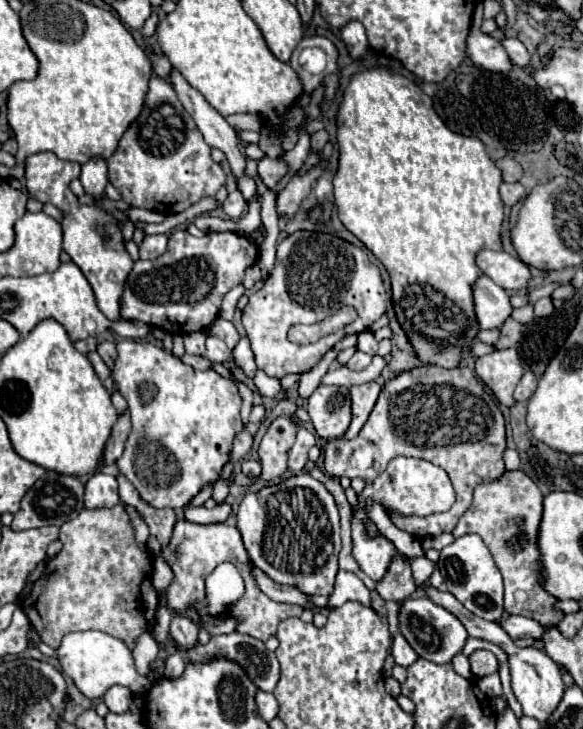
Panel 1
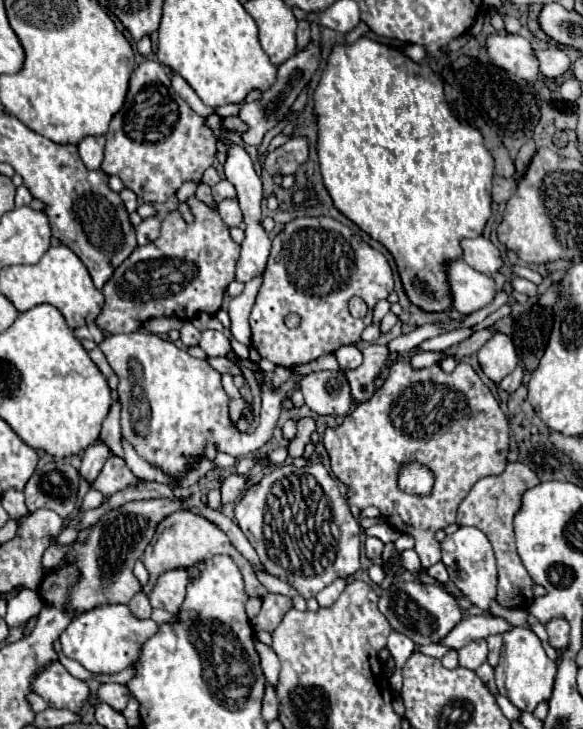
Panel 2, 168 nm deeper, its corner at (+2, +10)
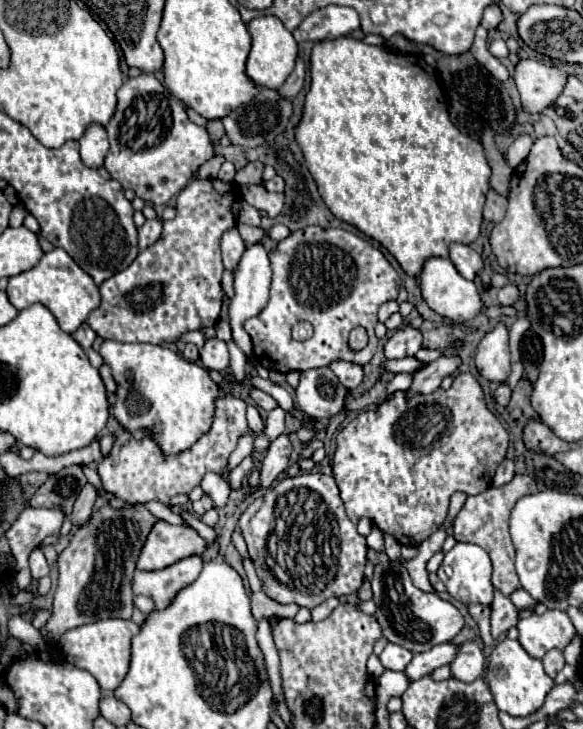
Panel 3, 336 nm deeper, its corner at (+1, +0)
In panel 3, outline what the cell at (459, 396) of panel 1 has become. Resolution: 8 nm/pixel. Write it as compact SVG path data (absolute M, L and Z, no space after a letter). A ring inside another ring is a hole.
M459 373L447 391L437 389L431 395L415 395L411 399L403 399L403 391L397 391L391 401L381 403L375 411L359 413L339 431L331 467L353 523L369 517L401 545L417 547L445 521L449 499L455 491L477 495L491 485L497 465L505 459L507 445L509 435L487 409L479 381L471 373Z

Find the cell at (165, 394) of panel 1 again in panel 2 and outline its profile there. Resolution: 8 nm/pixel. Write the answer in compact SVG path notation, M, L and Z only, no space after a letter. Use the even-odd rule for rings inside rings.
M134 331L128 335L108 335L102 345L110 367L120 379L118 397L122 403L122 437L148 461L174 481L184 479L194 471L194 459L204 459L206 447L212 443L236 459L260 449L268 439L282 410L285 398L280 389L274 393L263 383L263 404L257 433L240 433L228 415L228 395L220 383L220 373L206 361L188 355L184 349L158 335ZM192 461L192 469L184 469Z

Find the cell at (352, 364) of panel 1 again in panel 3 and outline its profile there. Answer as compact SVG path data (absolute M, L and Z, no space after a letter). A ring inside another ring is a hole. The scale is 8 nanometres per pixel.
M335 361L331 363L331 369L333 373L339 377L339 381L349 389L353 391L355 387L359 387L361 379L363 379L363 369L355 363L347 363L347 361Z

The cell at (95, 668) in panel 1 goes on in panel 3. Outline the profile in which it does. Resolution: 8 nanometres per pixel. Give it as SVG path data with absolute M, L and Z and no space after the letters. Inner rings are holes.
M101 619L89 625L81 625L75 629L69 629L59 639L59 653L65 661L89 671L101 689L115 691L121 681L125 679L129 671L129 659L131 659L131 639L137 635L139 625L125 619Z

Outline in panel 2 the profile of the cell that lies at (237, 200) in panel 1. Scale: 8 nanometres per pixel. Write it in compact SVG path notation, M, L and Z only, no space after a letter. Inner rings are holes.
M224 199L222 203L218 203L218 213L228 227L238 227L242 223L240 205L236 199Z

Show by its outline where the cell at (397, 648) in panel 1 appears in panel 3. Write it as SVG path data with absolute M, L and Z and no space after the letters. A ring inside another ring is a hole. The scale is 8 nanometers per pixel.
M389 643L389 645L383 649L383 653L379 655L379 661L381 661L381 665L383 665L385 669L389 669L389 671L403 671L403 669L409 665L411 657L413 657L413 655L411 655L407 649L403 649L403 647L395 645L395 643Z

